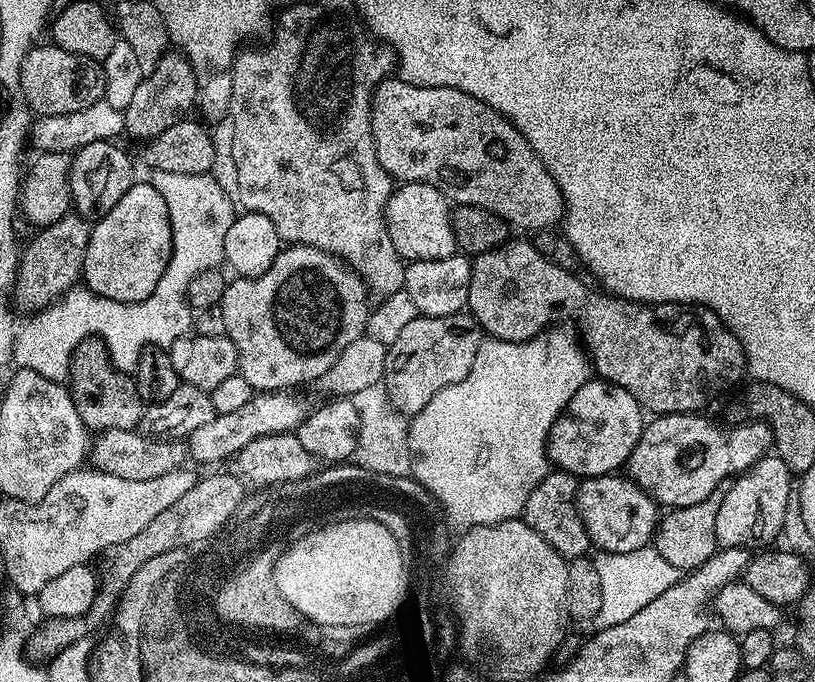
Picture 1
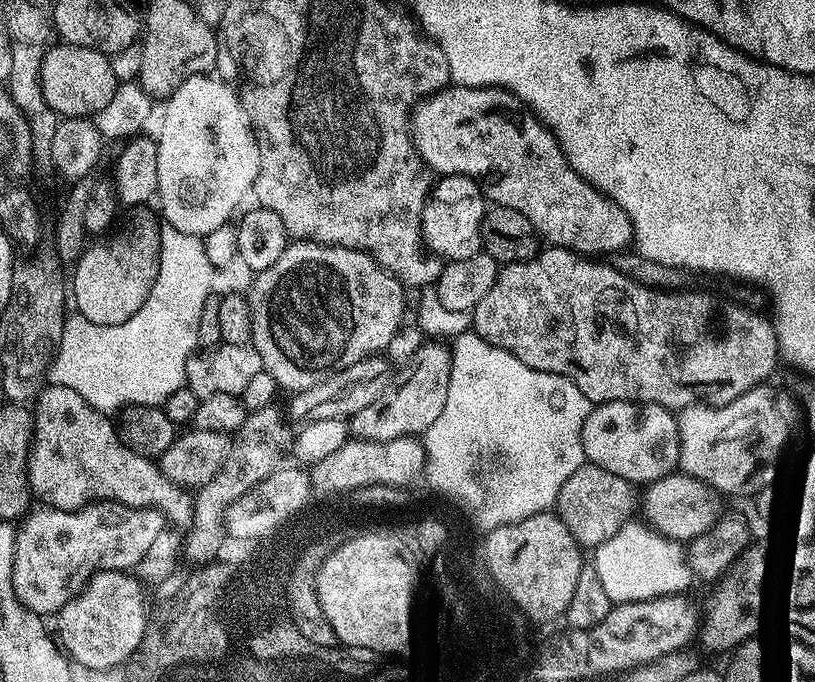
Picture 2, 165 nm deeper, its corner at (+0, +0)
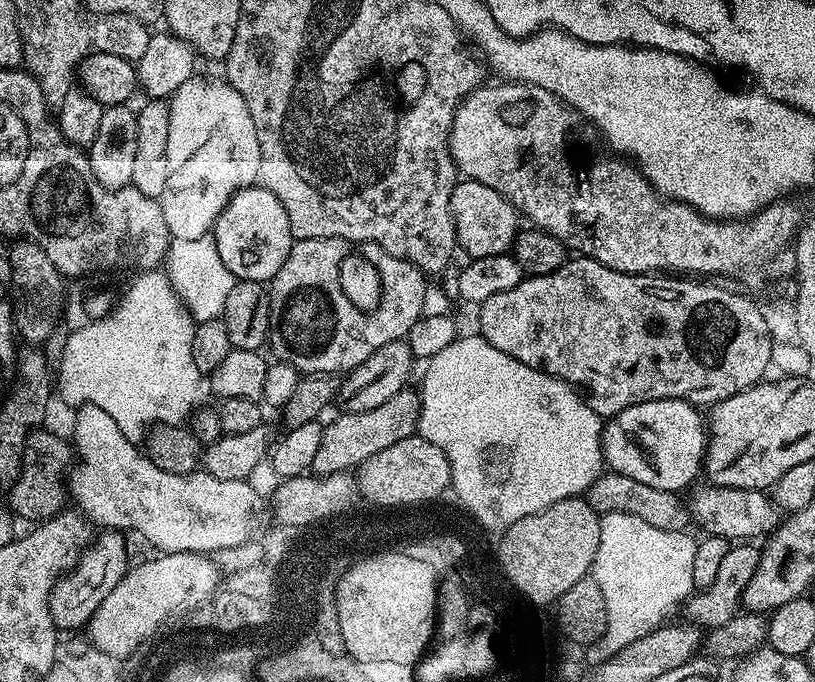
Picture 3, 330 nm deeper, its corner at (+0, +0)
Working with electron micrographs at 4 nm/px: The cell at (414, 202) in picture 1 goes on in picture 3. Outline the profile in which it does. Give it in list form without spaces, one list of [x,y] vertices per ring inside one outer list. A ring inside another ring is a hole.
[[[461,179],[452,191],[452,217],[456,222],[456,242],[472,258],[503,256],[516,241],[517,232],[521,231],[521,213],[516,211],[508,197],[498,194],[490,186],[477,180]]]

